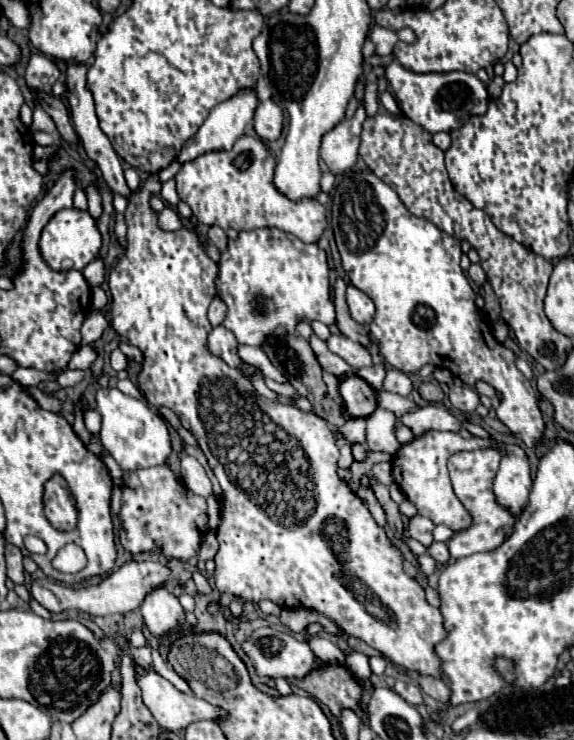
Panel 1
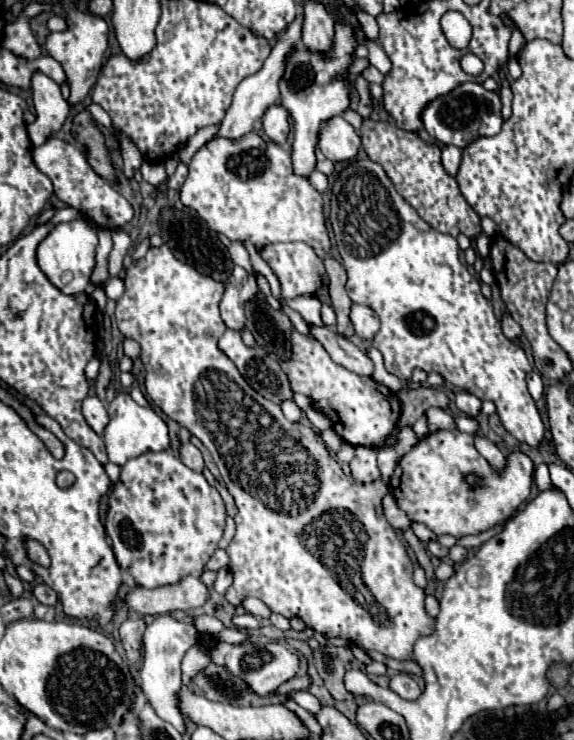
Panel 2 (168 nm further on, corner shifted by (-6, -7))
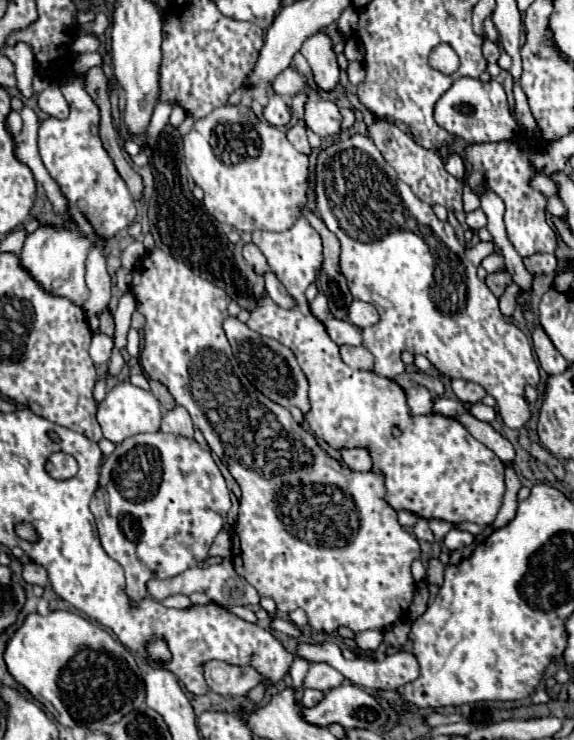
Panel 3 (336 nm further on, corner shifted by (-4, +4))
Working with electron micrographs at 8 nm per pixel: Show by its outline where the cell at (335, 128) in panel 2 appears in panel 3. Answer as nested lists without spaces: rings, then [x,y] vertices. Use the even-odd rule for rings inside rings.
[[[318,99],[304,105],[306,125],[320,137],[332,137],[342,131],[342,115],[334,101]]]

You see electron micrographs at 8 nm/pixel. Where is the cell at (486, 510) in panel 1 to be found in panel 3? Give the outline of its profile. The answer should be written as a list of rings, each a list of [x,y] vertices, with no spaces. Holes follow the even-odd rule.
[[[452,529],[446,537],[444,537],[444,545],[454,551],[454,549],[460,549],[460,547],[466,547],[474,543],[474,535],[467,531],[458,531],[458,529]]]

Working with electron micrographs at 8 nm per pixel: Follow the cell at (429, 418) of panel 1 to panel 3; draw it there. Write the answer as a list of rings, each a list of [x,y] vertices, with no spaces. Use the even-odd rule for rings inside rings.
[[[474,403],[474,405],[470,405],[468,411],[470,411],[476,419],[480,419],[480,421],[488,421],[488,423],[492,423],[494,417],[496,417],[494,409],[492,409],[492,407],[486,407],[486,405],[482,405],[482,403]]]

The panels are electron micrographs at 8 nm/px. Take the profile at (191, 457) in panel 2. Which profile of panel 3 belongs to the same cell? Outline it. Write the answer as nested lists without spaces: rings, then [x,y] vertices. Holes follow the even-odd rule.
[[[174,407],[172,411],[166,411],[162,417],[162,427],[164,433],[174,433],[182,437],[194,437],[194,425],[184,407]]]

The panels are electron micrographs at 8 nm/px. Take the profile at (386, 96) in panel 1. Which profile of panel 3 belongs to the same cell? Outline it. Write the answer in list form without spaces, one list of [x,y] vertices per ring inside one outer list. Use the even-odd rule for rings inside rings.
[[[349,61],[348,66],[347,76],[349,81],[354,85],[363,82],[366,76],[363,64],[358,61]]]

